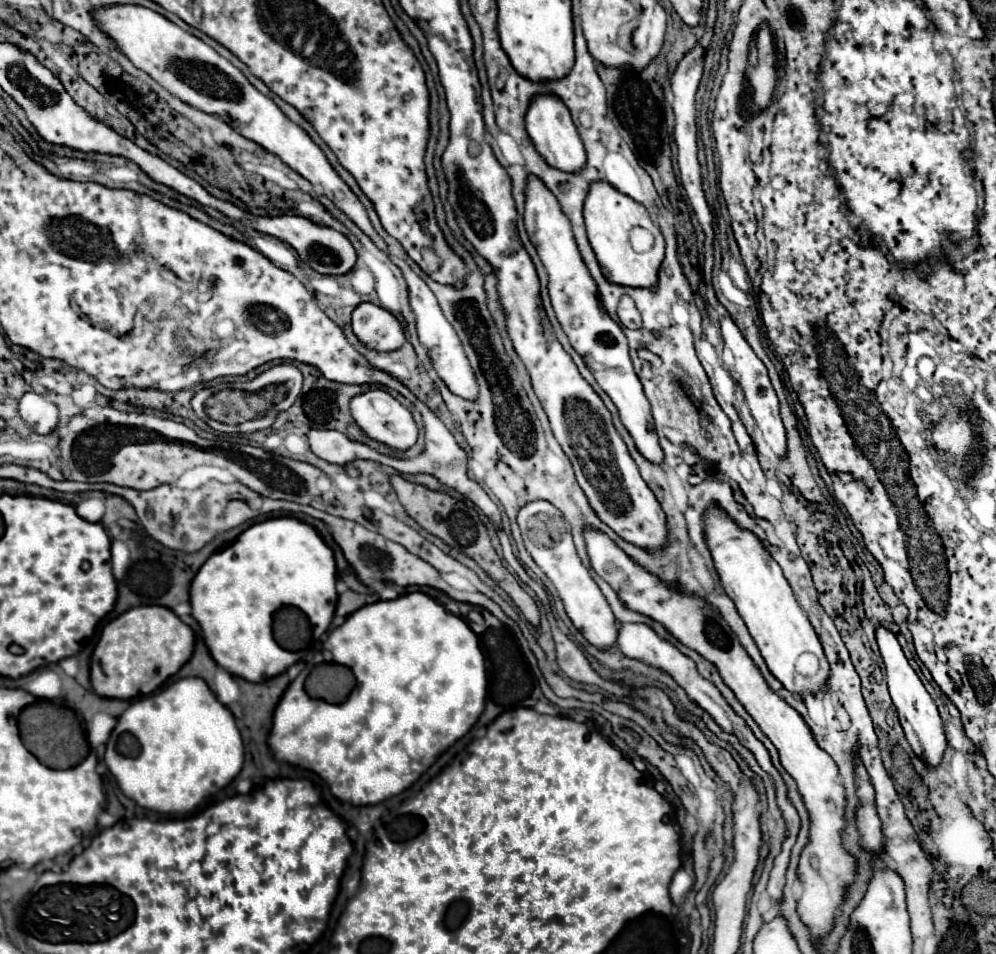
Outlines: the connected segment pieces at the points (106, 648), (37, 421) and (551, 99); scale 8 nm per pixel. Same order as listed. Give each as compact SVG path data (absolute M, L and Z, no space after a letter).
M141 605L125 611L103 627L93 651L91 685L101 697L135 699L159 689L193 655L195 633L171 609L161 605Z
M25 393L19 399L19 415L33 431L41 435L51 433L59 421L57 407L37 393Z
M547 93L547 95L535 95L529 103L529 109L525 113L525 127L527 127L527 133L535 145L535 149L543 155L543 159L551 165L551 167L557 167L561 171L579 171L583 165L585 165L585 149L583 149L583 143L579 139L579 133L571 121L571 113L569 109L565 107L565 103L555 97L553 93Z

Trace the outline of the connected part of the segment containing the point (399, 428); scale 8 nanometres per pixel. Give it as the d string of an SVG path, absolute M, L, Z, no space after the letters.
M371 389L371 391L365 391L365 393L359 393L351 399L349 403L351 407L351 415L355 419L355 423L373 439L393 447L393 449L399 449L399 451L405 451L409 449L411 445L415 445L417 441L417 425L411 417L411 411L407 407L403 407L395 397L391 397L387 391L383 389Z

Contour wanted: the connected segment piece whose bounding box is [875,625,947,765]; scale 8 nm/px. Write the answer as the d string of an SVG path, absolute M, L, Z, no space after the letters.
M877 625L875 637L877 637L879 653L881 653L883 663L885 663L885 669L887 669L889 693L891 693L893 705L895 705L895 709L899 713L899 721L901 721L901 725L905 729L905 737L907 737L909 745L913 747L915 755L919 755L929 765L937 765L941 761L945 749L947 749L947 739L945 739L945 731L943 731L943 723L941 723L937 705L933 703L931 695L923 687L919 675L909 665L909 661L907 661L907 657L903 653L903 649L901 649L895 633L891 633L883 625Z

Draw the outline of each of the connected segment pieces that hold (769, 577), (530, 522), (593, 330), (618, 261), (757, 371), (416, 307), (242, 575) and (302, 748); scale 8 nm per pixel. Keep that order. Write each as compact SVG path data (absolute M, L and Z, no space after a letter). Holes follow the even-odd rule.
M709 505L703 513L705 541L713 555L715 569L719 573L725 593L735 601L739 615L743 617L751 637L755 639L769 671L785 685L785 689L805 695L825 689L829 677L829 663L815 629L807 615L799 607L789 581L783 577L777 561L767 553L763 541L747 531L739 529L719 505Z
M537 499L537 501L523 505L523 509L519 509L517 523L521 527L521 537L523 537L525 549L529 551L533 561L543 569L543 573L555 585L573 625L585 635L585 639L589 643L593 643L599 649L609 649L611 645L615 645L617 625L615 625L611 607L609 607L607 599L603 597L601 589L597 587L597 583L593 581L593 577L589 575L589 569L581 563L577 549L573 545L571 527L563 519L561 511L553 503Z
M527 175L523 221L525 221L525 229L531 243L535 245L545 269L549 271L551 305L561 323L561 329L569 337L569 343L577 353L581 353L585 365L591 369L601 389L611 397L611 401L619 409L621 421L631 433L631 437L635 439L635 445L641 451L641 455L647 457L651 463L663 463L663 451L657 441L651 407L643 393L641 381L635 375L635 369L629 357L627 337L623 335L621 327L609 317L607 309L603 309L597 285L579 255L573 231L571 231L571 221L561 211L557 197L535 175Z
M593 181L589 185L589 193L587 193L587 199L583 205L583 217L585 217L589 243L597 255L603 275L611 283L629 285L629 287L657 285L657 271L659 271L659 265L663 263L663 257L665 257L665 241L663 241L659 227L653 223L645 205L631 201L631 197L627 197L625 193L619 193L615 187L607 185L607 181ZM635 225L645 227L653 233L655 243L653 243L651 251L645 251L645 253L633 251L633 247L629 243L629 231Z
M707 285L707 301L709 301L709 303L713 305L713 309L719 311L719 315L721 315L721 321L719 321L719 323L721 323L721 335L723 335L725 347L729 347L731 353L733 353L733 357L735 357L735 371L737 371L737 375L739 375L739 385L741 385L741 389L743 389L743 393L745 393L745 401L747 401L747 405L749 405L749 409L751 409L751 415L755 417L759 429L763 431L763 439L769 443L769 447L773 449L773 453L779 455L779 457L783 457L785 451L787 451L785 427L783 427L783 423L781 423L779 399L777 399L777 395L775 395L775 389L773 389L771 379L769 379L769 375L767 375L767 369L765 369L763 361L755 355L755 351L751 349L751 345L745 341L745 337L741 335L739 327L733 323L729 311L717 301L711 285Z
M389 255L389 259L401 269L403 273L403 279L407 281L407 287L409 287L409 305L411 305L411 311L415 315L415 321L417 321L417 335L419 335L419 341L421 345L425 345L429 349L429 357L431 357L431 363L433 363L433 369L437 371L437 375L445 381L445 385L449 387L451 393L459 395L459 397L465 397L465 399L477 399L477 393L479 393L479 387L477 387L477 381L475 381L475 375L471 371L471 365L463 353L463 347L461 347L461 339L457 337L455 329L451 327L451 323L445 319L433 291L427 287L427 283L415 275L411 271L411 267L395 257L395 255Z
M275 517L251 525L233 545L213 553L203 563L191 583L191 607L193 617L203 629L203 639L213 659L229 673L253 683L261 683L281 675L299 659L305 659L309 649L323 639L337 607L335 587L335 557L319 531L295 517Z
M421 591L357 609L341 627L329 633L322 650L331 651L335 663L355 671L357 691L351 691L343 705L325 703L323 699L311 699L307 695L305 680L313 663L323 661L322 651L319 651L321 653L314 655L281 697L273 715L269 747L275 759L299 765L323 777L331 793L341 801L373 805L399 795L411 787L445 749L461 739L485 709L487 671L477 635L465 619L447 613L443 605Z

